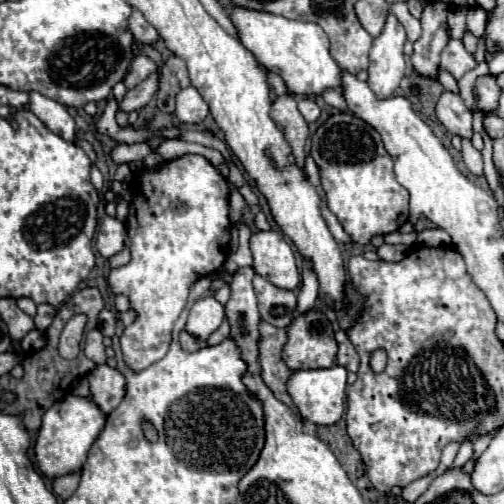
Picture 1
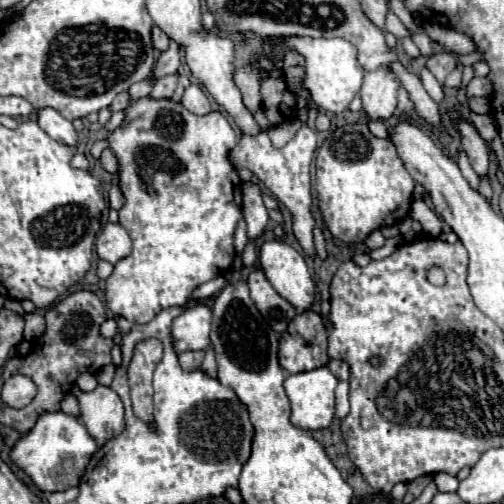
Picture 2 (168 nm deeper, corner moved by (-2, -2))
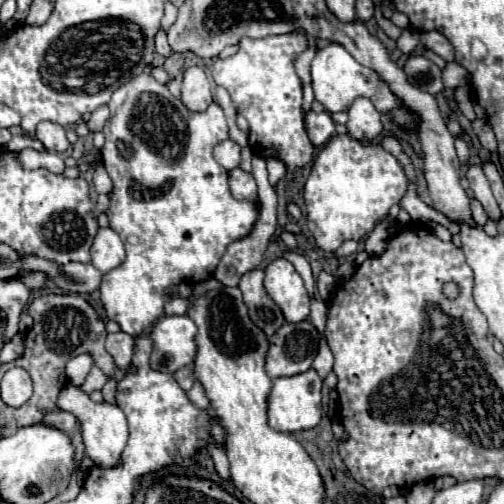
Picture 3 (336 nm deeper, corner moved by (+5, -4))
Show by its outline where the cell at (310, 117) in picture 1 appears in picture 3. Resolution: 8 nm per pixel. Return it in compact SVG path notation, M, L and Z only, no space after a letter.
M309 112L305 116L305 130L315 146L323 146L335 132L335 124L329 112Z

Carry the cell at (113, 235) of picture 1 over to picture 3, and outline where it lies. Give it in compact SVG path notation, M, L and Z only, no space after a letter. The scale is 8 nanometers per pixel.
M99 228L91 246L91 264L103 274L117 268L125 260L125 246L113 228Z

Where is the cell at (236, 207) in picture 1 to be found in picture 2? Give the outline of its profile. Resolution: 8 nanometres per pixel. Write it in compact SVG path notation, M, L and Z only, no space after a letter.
M242 219L234 233L234 248L236 251L243 251L244 246L246 246L246 222Z

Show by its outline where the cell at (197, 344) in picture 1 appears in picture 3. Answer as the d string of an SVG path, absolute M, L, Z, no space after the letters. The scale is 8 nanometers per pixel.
M189 364L189 366L183 366L183 368L179 368L175 374L175 380L177 380L177 384L185 390L185 392L189 392L189 388L193 386L193 382L195 382L195 374L193 374L193 364Z

